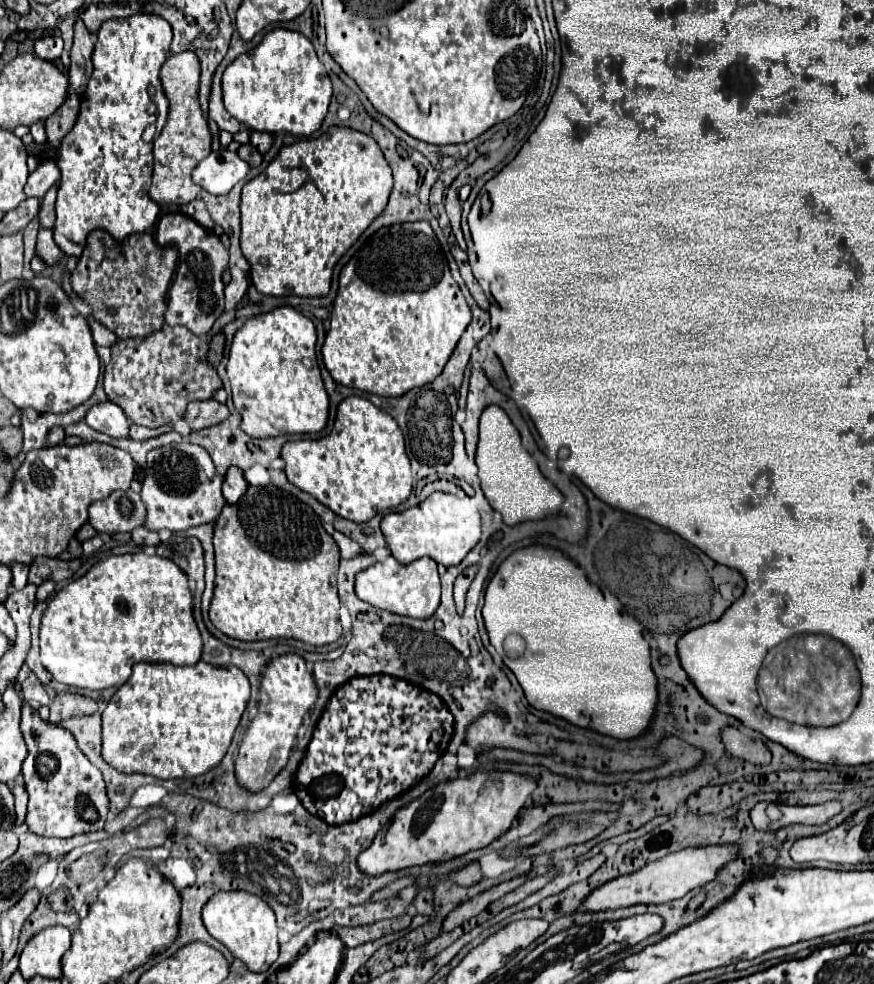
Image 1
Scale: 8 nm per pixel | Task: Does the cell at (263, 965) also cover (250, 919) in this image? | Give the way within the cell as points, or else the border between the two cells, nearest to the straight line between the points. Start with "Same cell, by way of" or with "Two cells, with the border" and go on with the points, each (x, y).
Same cell, by way of (262, 965), (258, 936)

